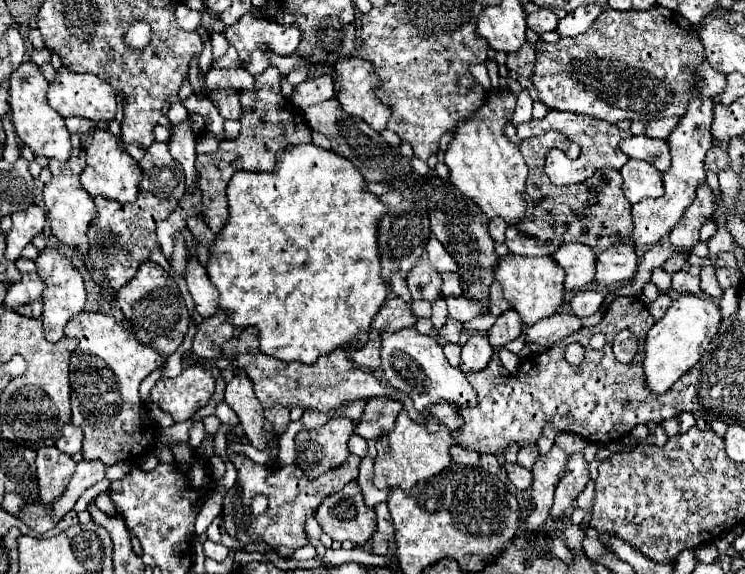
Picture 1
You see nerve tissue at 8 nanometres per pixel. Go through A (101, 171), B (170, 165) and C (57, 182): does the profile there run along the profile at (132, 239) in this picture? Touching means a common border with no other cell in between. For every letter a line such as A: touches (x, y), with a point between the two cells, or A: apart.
A: touches (118, 201)
B: touches (157, 196)
C: touches (88, 228)

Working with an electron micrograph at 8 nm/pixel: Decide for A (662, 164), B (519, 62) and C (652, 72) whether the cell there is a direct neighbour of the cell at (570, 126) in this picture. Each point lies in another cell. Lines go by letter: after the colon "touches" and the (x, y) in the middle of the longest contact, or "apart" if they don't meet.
A: touches (621, 149)
B: apart
C: touches (583, 115)

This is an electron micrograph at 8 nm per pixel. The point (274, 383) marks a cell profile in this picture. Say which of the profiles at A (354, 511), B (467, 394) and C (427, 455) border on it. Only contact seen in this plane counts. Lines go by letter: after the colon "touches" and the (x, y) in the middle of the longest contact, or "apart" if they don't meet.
A: apart
B: touches (414, 404)
C: touches (423, 425)

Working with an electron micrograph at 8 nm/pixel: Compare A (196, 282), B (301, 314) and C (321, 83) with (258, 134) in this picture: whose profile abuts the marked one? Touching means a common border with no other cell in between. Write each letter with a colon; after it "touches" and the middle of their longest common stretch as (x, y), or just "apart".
A: apart
B: touches (248, 170)
C: touches (294, 104)

